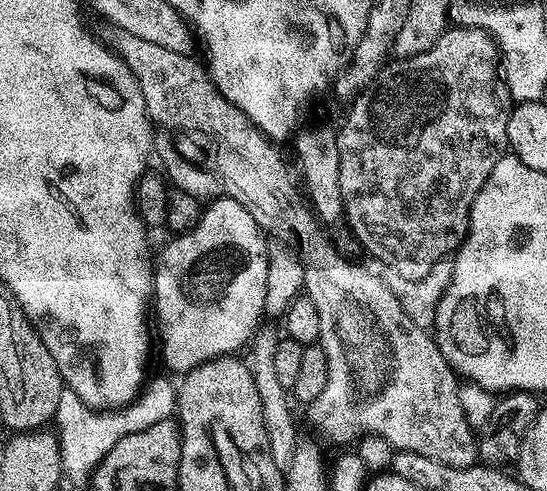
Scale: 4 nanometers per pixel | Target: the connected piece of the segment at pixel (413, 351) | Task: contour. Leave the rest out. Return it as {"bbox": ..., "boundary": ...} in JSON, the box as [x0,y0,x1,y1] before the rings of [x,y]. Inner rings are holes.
{"bbox":[113,29,479,468],"boundary":[[[115,29],[113,33],[114,53],[137,80],[151,121],[157,127],[159,125],[159,129],[170,133],[177,151],[189,162],[203,165],[222,179],[225,197],[235,198],[241,206],[248,208],[248,216],[252,216],[252,220],[256,220],[267,235],[274,236],[277,230],[283,230],[298,237],[296,246],[306,268],[304,294],[312,300],[312,304],[316,304],[316,312],[320,312],[320,345],[324,348],[324,356],[328,356],[328,382],[324,384],[324,392],[320,392],[320,396],[316,396],[316,400],[308,406],[311,424],[328,441],[342,446],[338,448],[349,447],[346,446],[349,442],[350,445],[357,443],[365,434],[371,434],[388,440],[395,451],[420,452],[420,456],[428,456],[432,460],[440,460],[440,464],[456,468],[475,465],[479,461],[478,444],[475,431],[468,424],[460,404],[460,379],[440,352],[431,331],[417,327],[408,318],[382,274],[373,274],[338,255],[322,231],[323,223],[304,201],[299,187],[298,190],[294,187],[290,170],[281,152],[274,147],[277,145],[218,91],[209,69],[203,63],[201,66],[197,57],[172,52],[172,48],[160,48],[160,44],[142,40],[127,30]],[[190,130],[202,130],[216,136],[216,139],[201,138]]]}

